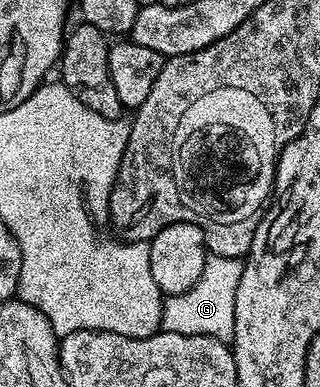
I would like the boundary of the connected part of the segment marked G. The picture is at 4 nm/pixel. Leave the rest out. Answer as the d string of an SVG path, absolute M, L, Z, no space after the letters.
M220 255L208 257L201 275L188 291L163 299L162 330L182 335L208 335L230 344L235 337L235 302L237 285L241 285L243 264L243 259Z

